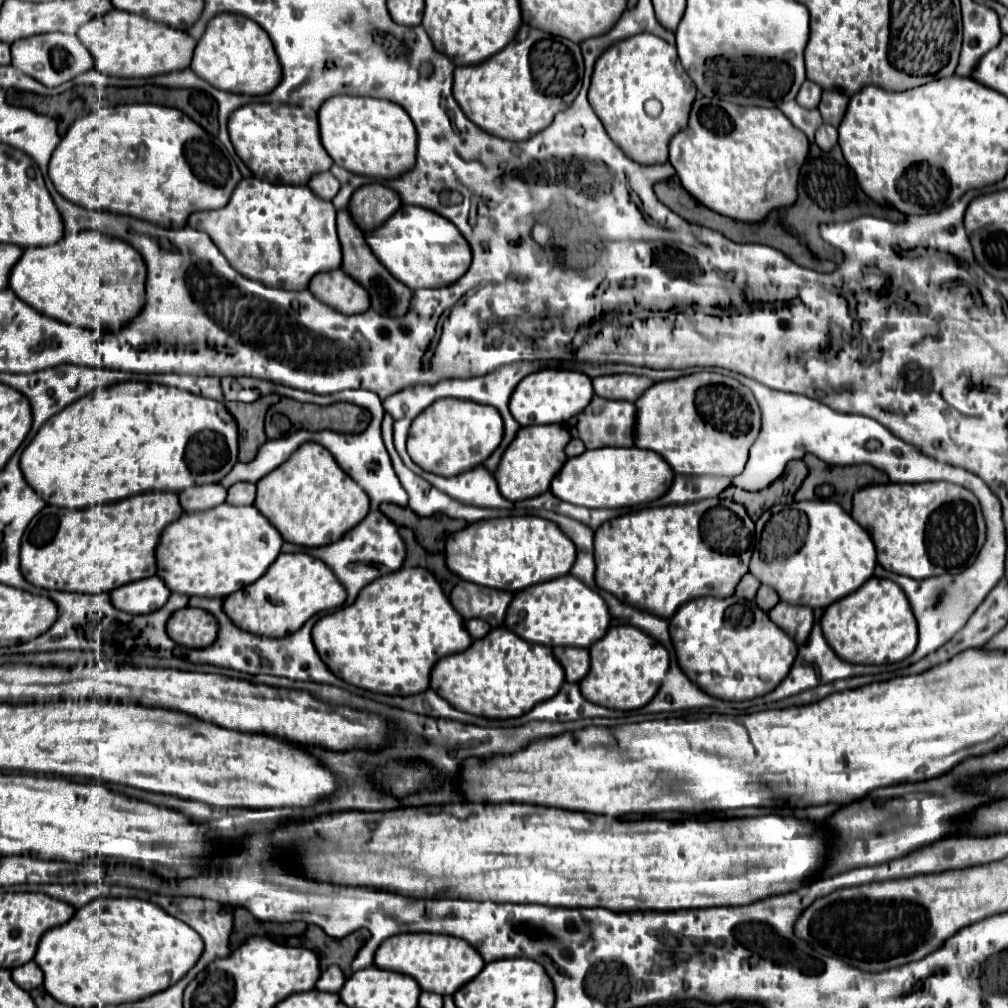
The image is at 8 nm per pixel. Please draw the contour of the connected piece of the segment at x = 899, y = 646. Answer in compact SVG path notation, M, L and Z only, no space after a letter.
M872 576L860 590L836 600L826 608L822 632L832 650L852 664L892 664L908 658L918 644L918 626L902 588L884 578Z

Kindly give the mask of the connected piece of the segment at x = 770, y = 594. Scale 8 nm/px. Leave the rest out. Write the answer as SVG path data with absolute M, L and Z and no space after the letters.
M760 586L760 588L758 588L756 604L758 604L762 610L768 612L768 610L774 608L778 602L780 602L780 598L778 598L778 594L776 594L776 590L774 590L772 586Z

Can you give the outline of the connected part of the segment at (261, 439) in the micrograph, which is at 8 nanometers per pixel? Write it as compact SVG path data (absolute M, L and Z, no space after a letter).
M264 396L252 404L226 402L228 412L238 422L238 432L240 432L240 456L238 458L242 462L250 462L258 454L258 448L266 442L264 416L270 404L272 404L270 396Z

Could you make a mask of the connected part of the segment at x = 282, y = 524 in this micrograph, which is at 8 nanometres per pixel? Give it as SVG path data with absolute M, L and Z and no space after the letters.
M316 442L302 444L282 466L258 482L256 508L292 544L316 548L338 542L370 508L368 494L336 464L334 456Z

